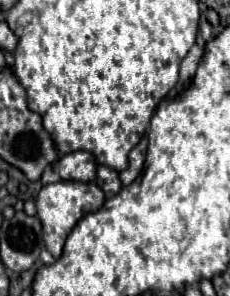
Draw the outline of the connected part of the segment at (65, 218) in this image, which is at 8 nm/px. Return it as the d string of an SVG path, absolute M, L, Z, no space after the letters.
M62 180L56 184L48 184L40 190L38 198L36 198L36 208L38 208L38 218L42 220L42 234L44 234L44 242L46 248L50 250L50 254L54 258L58 258L62 254L62 246L66 236L70 234L70 230L74 228L74 224L90 214L96 212L102 204L104 204L106 196L104 192L98 188L98 184L94 182L76 182L76 180Z

